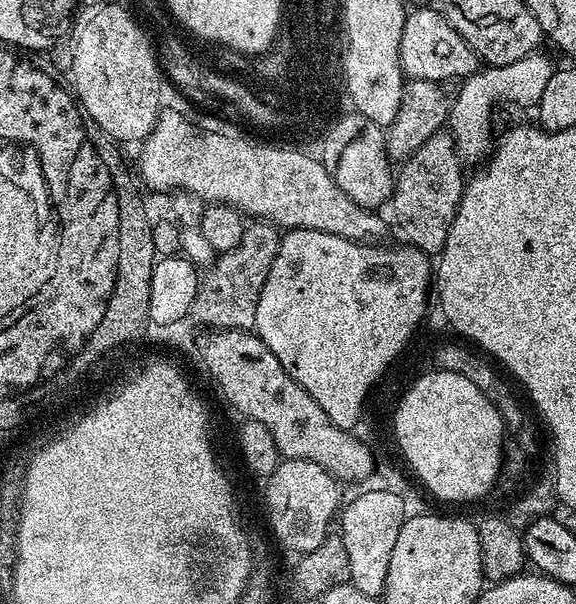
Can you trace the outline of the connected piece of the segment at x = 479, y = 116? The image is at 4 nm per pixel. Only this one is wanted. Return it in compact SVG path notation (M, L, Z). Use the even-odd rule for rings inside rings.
M537 52L522 56L522 60L514 60L514 64L485 65L461 81L461 92L456 98L451 99L446 126L465 163L479 163L487 159L493 149L492 105L495 102L521 102L524 106L535 107L546 88L546 83L550 81L553 69L554 63L544 55L544 52Z

